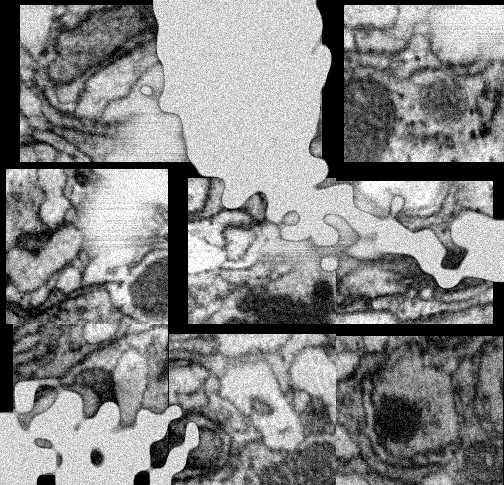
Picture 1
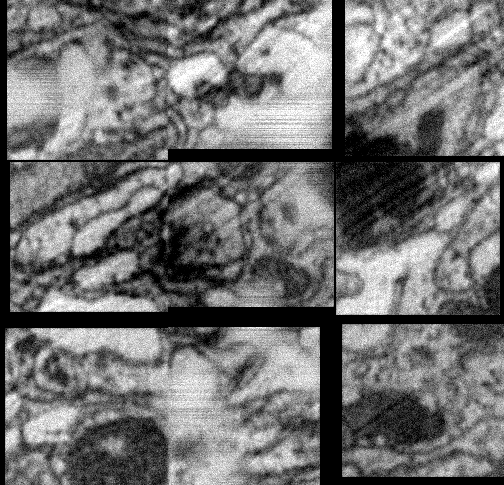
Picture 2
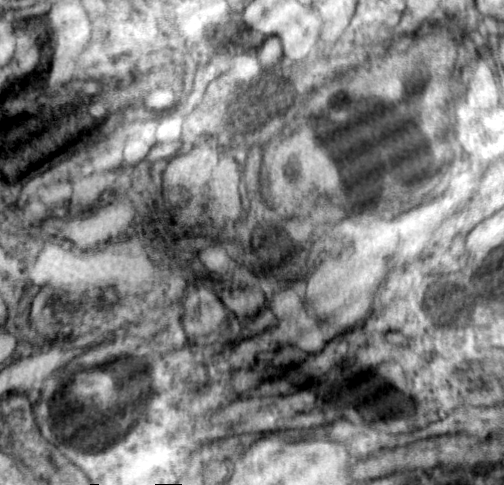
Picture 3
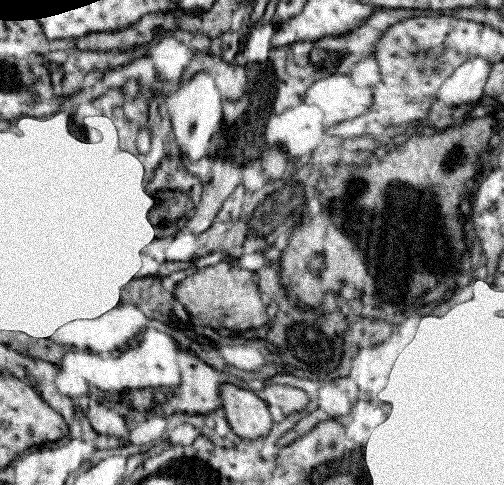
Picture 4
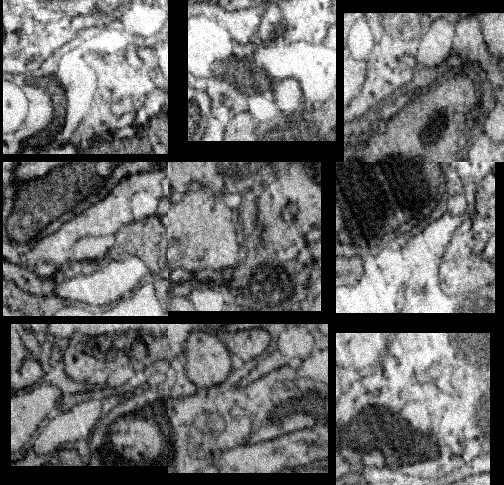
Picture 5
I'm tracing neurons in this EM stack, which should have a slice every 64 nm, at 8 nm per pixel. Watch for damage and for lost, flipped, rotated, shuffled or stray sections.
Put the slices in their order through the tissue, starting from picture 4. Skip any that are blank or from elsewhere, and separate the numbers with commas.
4, 5, 3, 2, 1

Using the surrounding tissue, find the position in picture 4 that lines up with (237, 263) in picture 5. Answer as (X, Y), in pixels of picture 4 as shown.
(269, 326)

